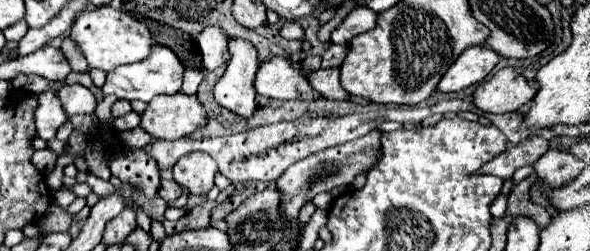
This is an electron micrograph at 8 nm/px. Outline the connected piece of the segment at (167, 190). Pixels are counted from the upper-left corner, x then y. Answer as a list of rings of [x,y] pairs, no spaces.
[[[161,180],[161,186],[159,186],[159,192],[157,192],[165,202],[169,200],[175,200],[183,194],[183,188],[177,186],[175,180]]]

